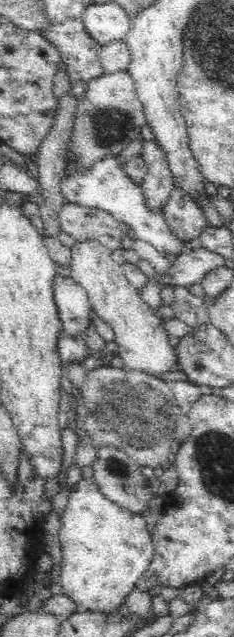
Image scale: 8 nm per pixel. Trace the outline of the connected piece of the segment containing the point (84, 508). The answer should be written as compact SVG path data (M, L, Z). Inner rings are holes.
M94 477L81 478L71 488L69 502L61 514L61 573L58 583L63 588L63 594L74 599L80 606L90 611L114 614L148 569L154 553L152 538L142 516L134 515L108 499Z

